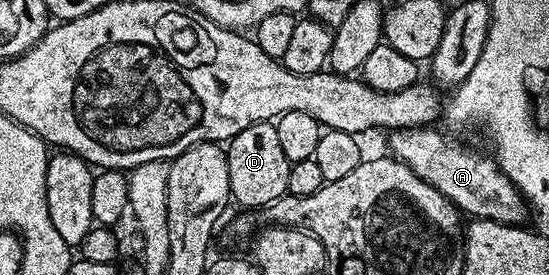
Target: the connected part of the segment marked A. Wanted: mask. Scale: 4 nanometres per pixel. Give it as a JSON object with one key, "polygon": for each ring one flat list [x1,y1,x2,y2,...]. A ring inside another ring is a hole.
{"polygon":[[415,126,406,130,394,130,388,138,388,153,407,164,407,168,427,180,427,184,439,188,443,196,447,196,457,205,462,215,473,220,495,220,508,226,522,225,526,221,524,218,530,217,531,210,521,194,521,189,501,171,501,167,492,157,484,158,483,155,460,146,455,139,440,134,437,128]]}

